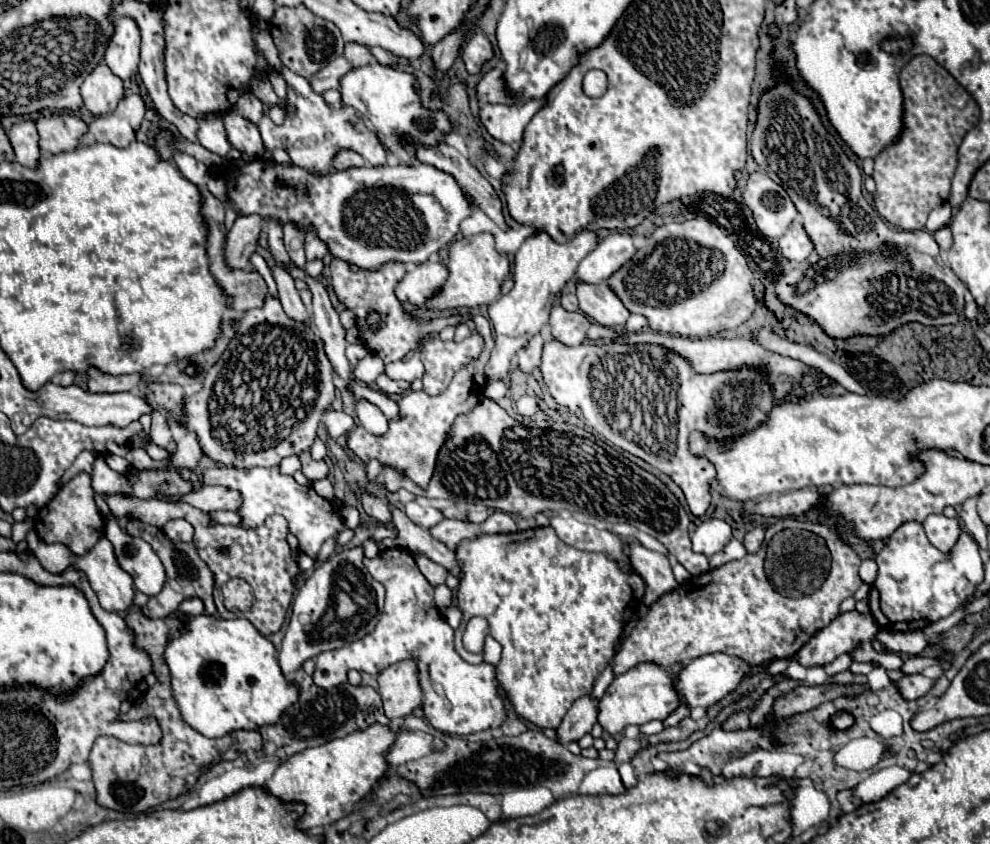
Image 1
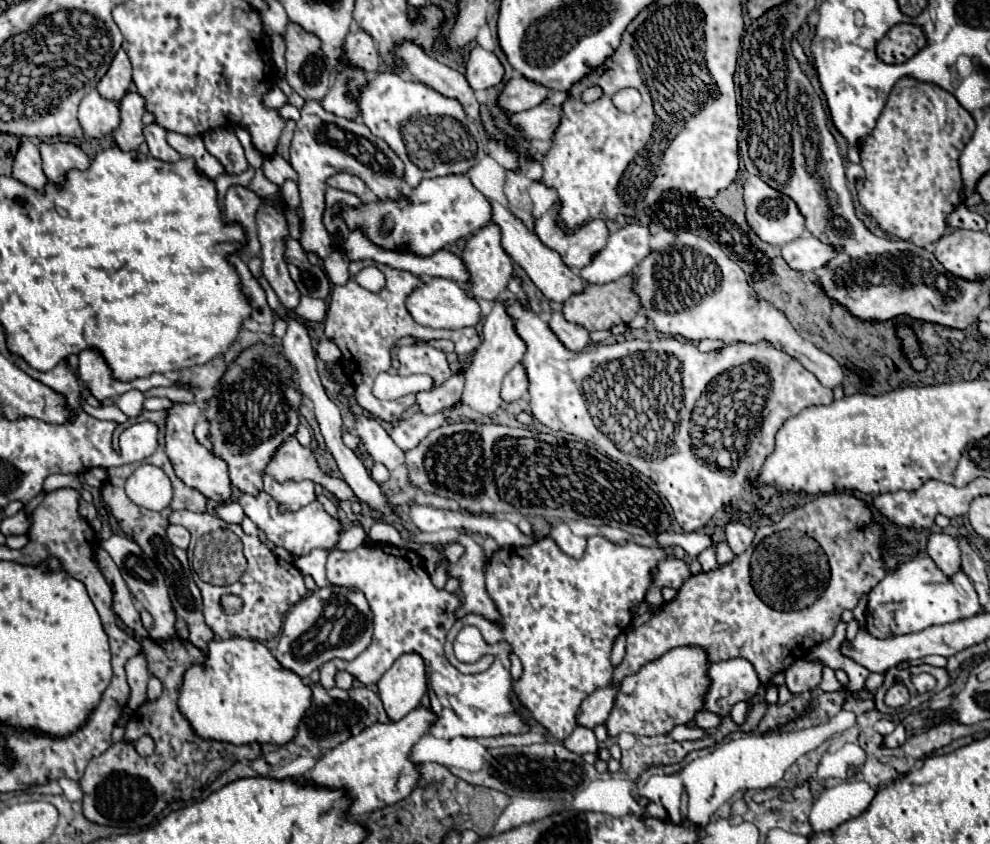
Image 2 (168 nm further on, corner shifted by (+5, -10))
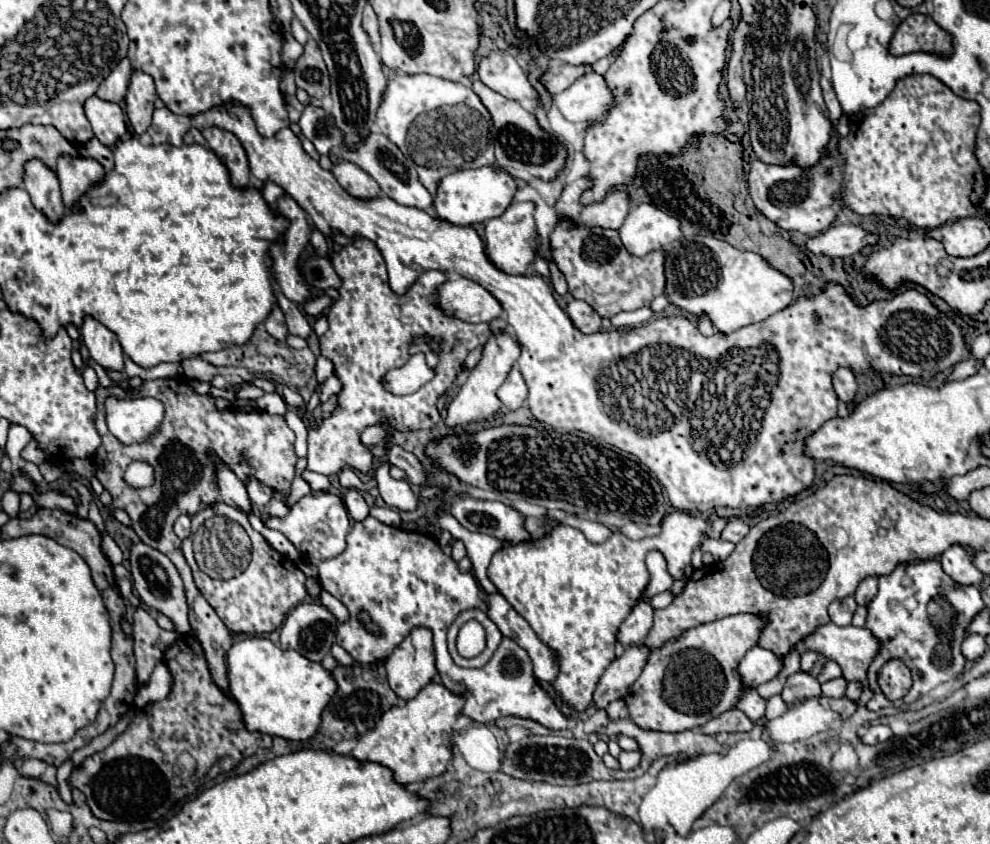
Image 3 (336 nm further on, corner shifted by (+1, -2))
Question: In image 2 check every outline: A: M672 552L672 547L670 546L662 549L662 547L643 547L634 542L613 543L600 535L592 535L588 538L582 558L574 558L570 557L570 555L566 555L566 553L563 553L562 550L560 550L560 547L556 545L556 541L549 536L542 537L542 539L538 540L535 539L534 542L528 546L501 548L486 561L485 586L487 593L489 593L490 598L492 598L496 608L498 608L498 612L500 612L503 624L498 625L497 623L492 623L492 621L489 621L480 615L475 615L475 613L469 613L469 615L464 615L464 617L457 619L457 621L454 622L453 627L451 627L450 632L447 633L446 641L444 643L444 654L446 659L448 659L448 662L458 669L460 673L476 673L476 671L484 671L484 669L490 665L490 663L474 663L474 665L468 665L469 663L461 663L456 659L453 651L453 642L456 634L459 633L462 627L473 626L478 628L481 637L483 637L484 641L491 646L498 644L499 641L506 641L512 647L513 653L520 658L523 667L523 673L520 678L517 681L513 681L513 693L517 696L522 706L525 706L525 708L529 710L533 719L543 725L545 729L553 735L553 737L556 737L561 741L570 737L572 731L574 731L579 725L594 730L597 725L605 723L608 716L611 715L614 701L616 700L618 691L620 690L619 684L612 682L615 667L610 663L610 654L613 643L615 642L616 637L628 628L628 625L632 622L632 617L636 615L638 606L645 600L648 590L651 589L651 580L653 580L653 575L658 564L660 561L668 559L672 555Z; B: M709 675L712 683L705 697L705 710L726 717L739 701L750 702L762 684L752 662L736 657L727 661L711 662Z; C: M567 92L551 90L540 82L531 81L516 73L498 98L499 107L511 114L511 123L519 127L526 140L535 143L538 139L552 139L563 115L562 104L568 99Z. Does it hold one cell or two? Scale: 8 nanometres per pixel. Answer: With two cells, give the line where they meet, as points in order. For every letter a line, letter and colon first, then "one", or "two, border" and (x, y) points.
A: two, border (611, 682), (598, 686), (579, 705), (576, 713), (578, 725)
B: one
C: two, border (552, 91), (536, 106), (511, 114)

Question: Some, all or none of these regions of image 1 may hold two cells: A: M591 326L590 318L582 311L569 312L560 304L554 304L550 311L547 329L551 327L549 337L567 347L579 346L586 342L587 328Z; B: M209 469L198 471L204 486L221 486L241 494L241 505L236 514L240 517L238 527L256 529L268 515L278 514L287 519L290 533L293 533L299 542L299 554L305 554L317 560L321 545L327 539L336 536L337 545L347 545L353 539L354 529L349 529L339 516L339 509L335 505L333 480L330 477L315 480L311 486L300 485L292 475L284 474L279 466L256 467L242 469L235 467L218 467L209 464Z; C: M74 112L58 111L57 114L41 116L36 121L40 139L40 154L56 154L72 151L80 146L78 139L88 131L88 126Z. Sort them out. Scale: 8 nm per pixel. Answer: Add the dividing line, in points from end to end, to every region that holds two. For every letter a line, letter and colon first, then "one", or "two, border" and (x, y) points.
A: one
B: two, border (312, 486), (319, 495), (334, 503)
C: one

